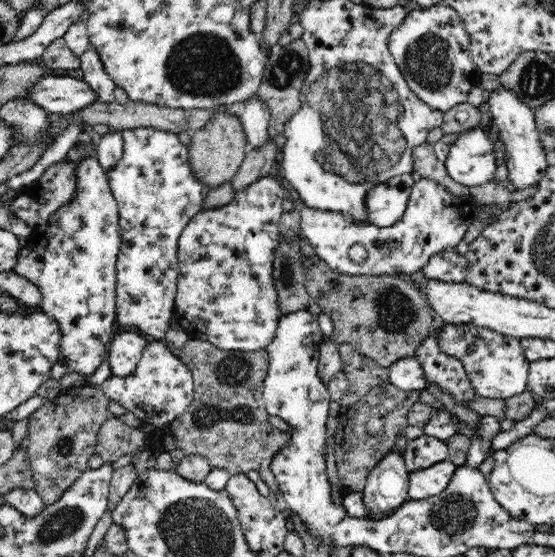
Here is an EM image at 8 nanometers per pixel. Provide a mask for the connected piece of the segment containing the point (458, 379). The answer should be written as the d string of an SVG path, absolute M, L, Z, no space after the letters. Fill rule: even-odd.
M443 327L435 331L432 335L429 335L429 337L419 345L419 349L417 349L414 357L417 358L421 368L423 368L427 382L433 383L435 387L441 388L442 391L447 391L455 400L455 403L461 405L464 402L475 400L478 394L475 392L473 385L467 377L464 364L455 357L449 357L439 348L439 331L441 331L441 329L443 329Z

